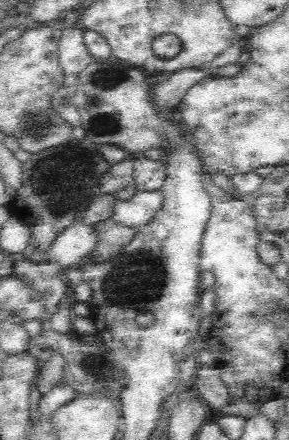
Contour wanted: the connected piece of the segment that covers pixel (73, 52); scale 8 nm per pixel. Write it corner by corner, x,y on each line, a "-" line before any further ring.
68,26
62,30
62,40
58,40
60,48
60,66
66,74
82,74
82,70
92,62
92,56
86,50
82,26

